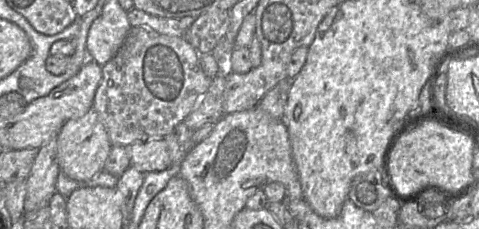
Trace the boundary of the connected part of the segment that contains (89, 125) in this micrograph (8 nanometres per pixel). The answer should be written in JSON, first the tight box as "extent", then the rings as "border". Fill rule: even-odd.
{"extent":[56,108,113,181],"border":[[[91,108],[79,118],[68,120],[56,137],[57,161],[61,172],[79,181],[91,179],[101,172],[113,144],[97,112]]]}

